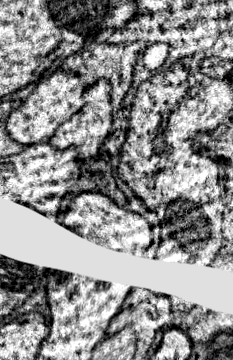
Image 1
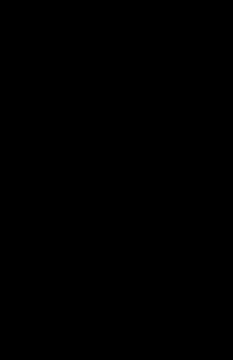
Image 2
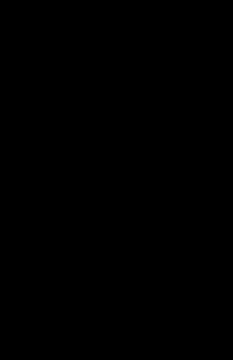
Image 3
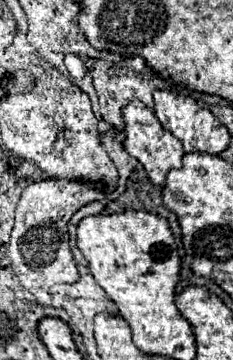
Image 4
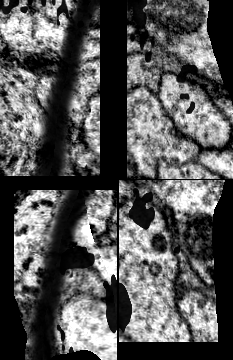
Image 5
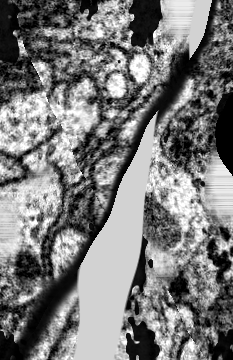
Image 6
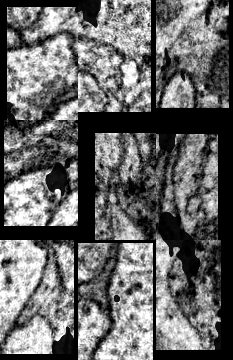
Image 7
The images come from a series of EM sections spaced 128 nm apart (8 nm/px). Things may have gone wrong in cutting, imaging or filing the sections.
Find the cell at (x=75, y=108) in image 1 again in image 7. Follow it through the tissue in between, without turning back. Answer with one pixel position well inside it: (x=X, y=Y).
(x=28, y=203)

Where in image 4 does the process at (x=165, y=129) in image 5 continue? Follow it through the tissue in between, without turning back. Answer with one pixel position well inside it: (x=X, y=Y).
(x=148, y=143)

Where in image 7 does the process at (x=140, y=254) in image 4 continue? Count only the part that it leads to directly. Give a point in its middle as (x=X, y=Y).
(x=0, y=270)

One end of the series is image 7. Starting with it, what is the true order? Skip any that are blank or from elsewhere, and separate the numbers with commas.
7, 6, 5, 1, 4

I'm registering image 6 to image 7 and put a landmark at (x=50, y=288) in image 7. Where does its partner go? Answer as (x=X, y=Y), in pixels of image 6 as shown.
(x=147, y=302)

